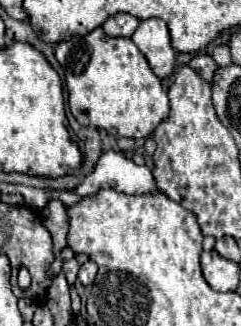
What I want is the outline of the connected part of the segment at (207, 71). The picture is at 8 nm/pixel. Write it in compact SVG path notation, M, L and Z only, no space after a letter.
M197 55L189 61L189 67L193 71L197 71L207 83L213 83L215 77L215 69L219 69L219 65L211 59L211 55Z

